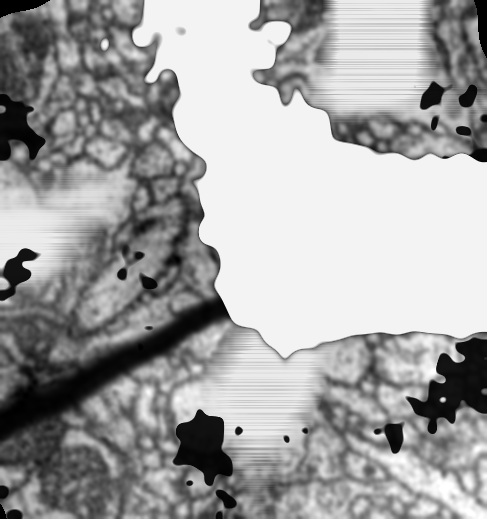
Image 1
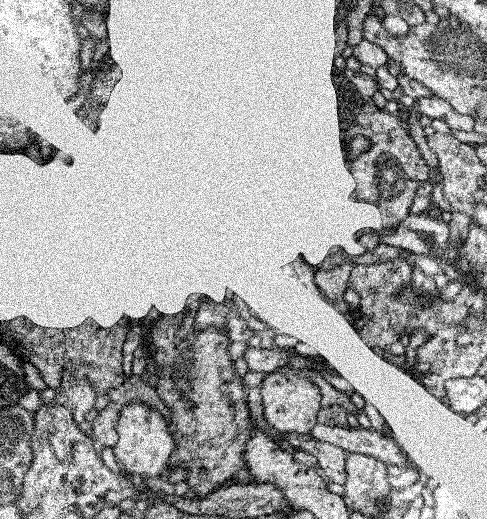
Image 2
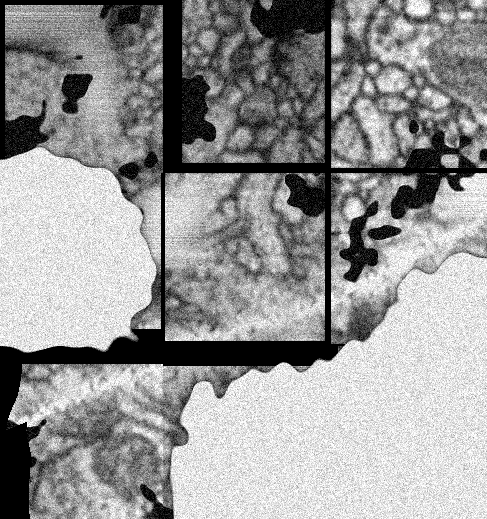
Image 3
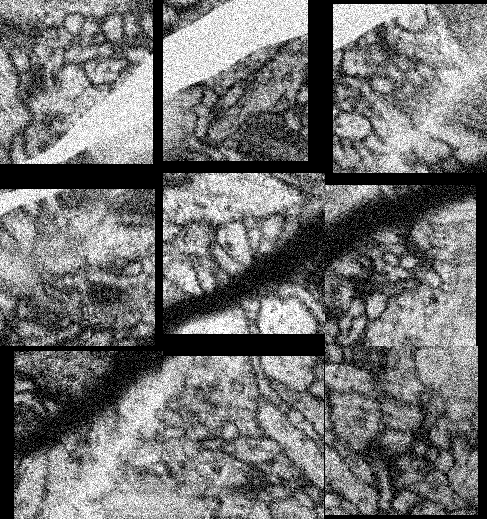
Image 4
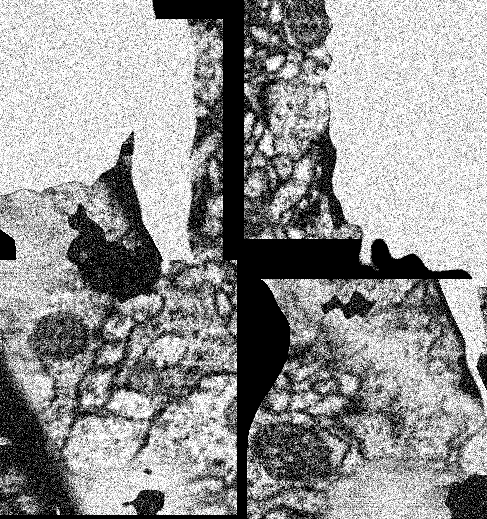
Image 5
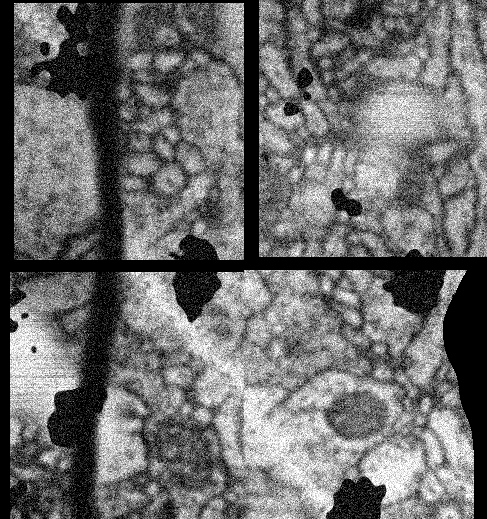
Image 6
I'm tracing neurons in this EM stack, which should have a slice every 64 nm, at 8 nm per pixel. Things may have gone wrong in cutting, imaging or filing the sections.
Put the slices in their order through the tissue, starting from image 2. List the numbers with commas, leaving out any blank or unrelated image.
2, 4, 1, 3, 5, 6

